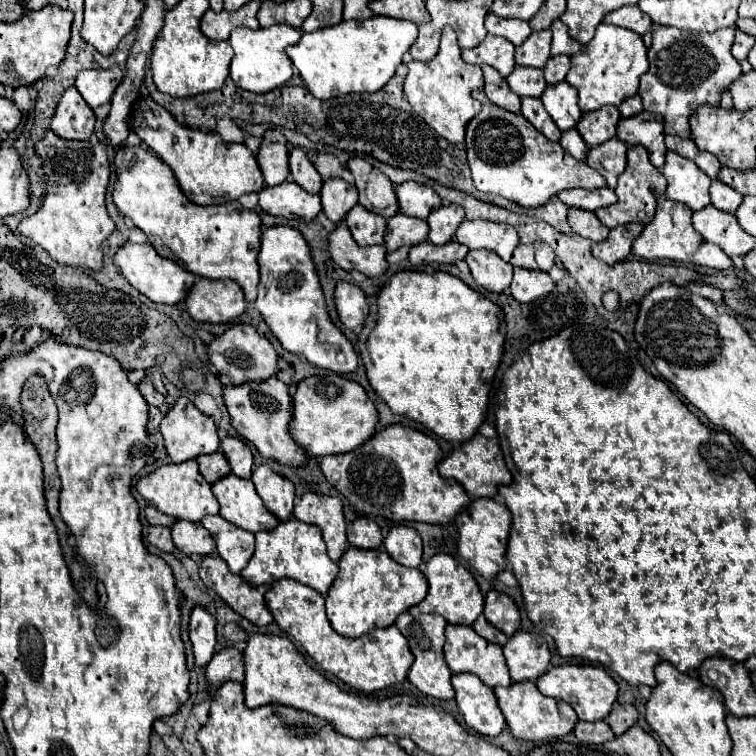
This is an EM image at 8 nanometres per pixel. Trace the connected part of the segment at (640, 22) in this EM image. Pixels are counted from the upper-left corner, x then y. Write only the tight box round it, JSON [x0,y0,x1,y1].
[603,5,651,35]

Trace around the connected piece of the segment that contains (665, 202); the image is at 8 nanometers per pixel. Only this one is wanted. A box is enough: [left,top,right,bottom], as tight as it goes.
[633,195,733,271]

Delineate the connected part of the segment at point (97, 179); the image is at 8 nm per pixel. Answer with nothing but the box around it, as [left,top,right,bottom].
[19,129,115,271]

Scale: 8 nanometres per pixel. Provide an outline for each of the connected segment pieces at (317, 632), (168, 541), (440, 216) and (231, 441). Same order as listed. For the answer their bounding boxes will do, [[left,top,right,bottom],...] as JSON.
[[265,579,413,693],[147,527,175,553],[427,203,465,245],[221,437,253,479]]

